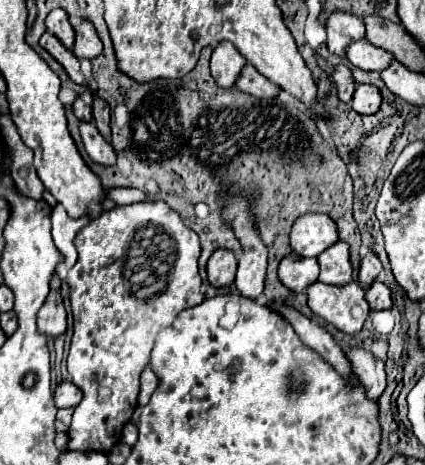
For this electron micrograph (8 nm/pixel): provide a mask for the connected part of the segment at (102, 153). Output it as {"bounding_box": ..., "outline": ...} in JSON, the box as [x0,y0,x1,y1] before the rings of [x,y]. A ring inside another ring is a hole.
{"bounding_box":[80,123,116,165],"outline":[[[80,123],[80,135],[86,147],[86,153],[90,155],[90,159],[94,163],[100,165],[116,165],[116,153],[112,149],[112,145],[100,135],[100,131],[96,129],[96,125],[90,123]]]}

